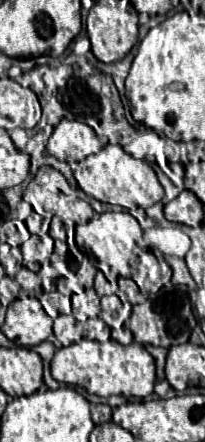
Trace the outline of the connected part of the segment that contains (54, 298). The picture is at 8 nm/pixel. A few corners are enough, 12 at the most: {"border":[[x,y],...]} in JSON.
{"border":[[45,292],[37,297],[53,320],[72,314],[72,292]]}

